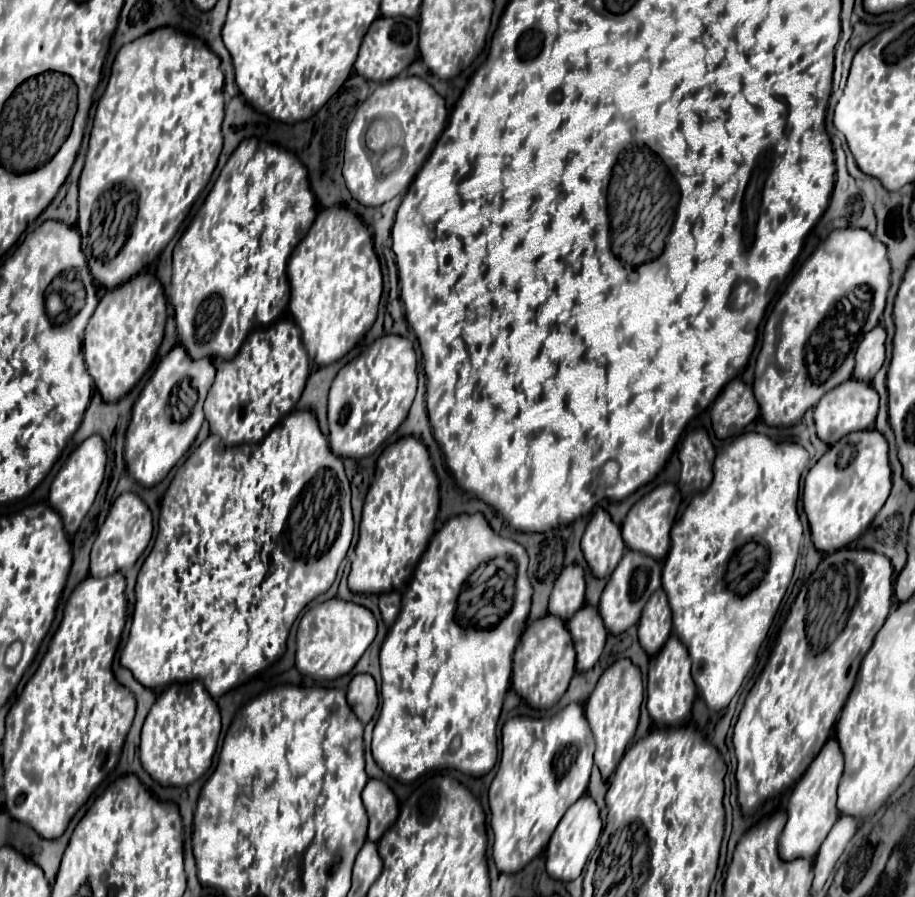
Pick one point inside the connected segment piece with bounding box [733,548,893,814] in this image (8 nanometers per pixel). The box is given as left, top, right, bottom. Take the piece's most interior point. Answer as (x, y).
(790, 712)

